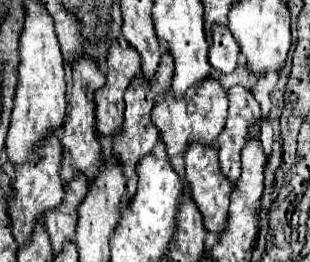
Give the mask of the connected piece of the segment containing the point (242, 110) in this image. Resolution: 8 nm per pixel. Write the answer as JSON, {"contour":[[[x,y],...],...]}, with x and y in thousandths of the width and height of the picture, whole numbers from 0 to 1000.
{"contour":[[[781,324],[735,340],[735,378],[735,454],[716,515],[703,515],[703,592],[716,660],[729,660],[735,683],[755,698],[755,683],[768,683],[774,576],[794,553],[806,477],[839,462],[845,431],[819,363]]]}

